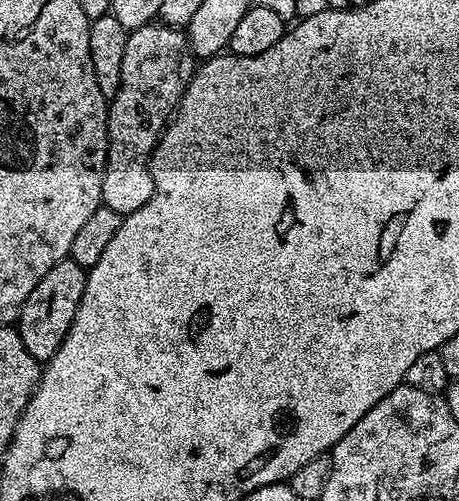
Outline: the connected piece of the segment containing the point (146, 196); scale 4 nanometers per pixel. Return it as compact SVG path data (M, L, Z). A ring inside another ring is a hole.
M152 24L128 33L125 57L121 59L121 88L117 88L117 96L109 99L107 107L107 163L101 180L101 196L102 205L113 208L113 212L124 216L137 212L141 204L149 204L149 200L155 195L151 154L178 108L189 80L195 75L196 65L197 59L191 53L191 45L182 29Z

